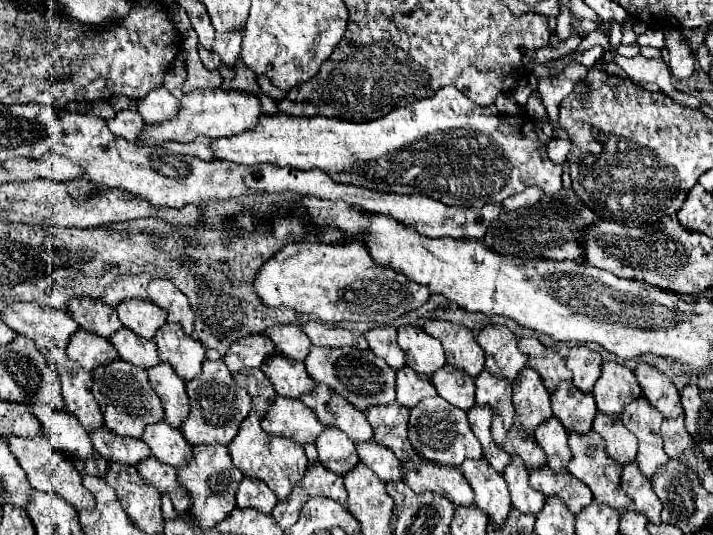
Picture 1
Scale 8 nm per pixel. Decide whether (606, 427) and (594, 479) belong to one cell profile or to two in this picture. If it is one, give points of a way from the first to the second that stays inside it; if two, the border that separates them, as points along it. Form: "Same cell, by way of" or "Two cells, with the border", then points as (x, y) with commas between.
Two cells, with the border (592, 430), (603, 438), (607, 457), (611, 461), (618, 462), (623, 467)

